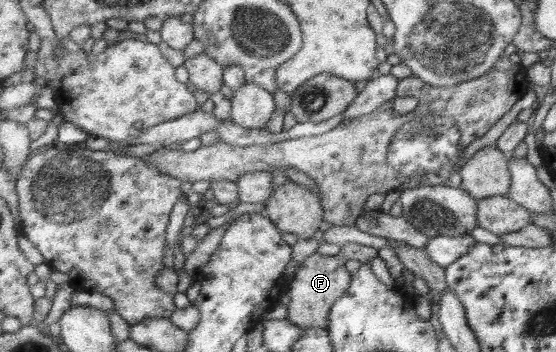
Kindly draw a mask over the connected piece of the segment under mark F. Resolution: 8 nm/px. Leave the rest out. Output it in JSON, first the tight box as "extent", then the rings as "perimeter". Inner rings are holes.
{"extent":[286,252,353,329],"perimeter":[[[316,252],[308,257],[296,272],[296,277],[286,286],[286,291],[291,297],[286,318],[303,329],[327,329],[332,306],[348,293],[353,280],[353,276],[346,269],[346,259],[340,253],[335,256],[324,256]]]}

